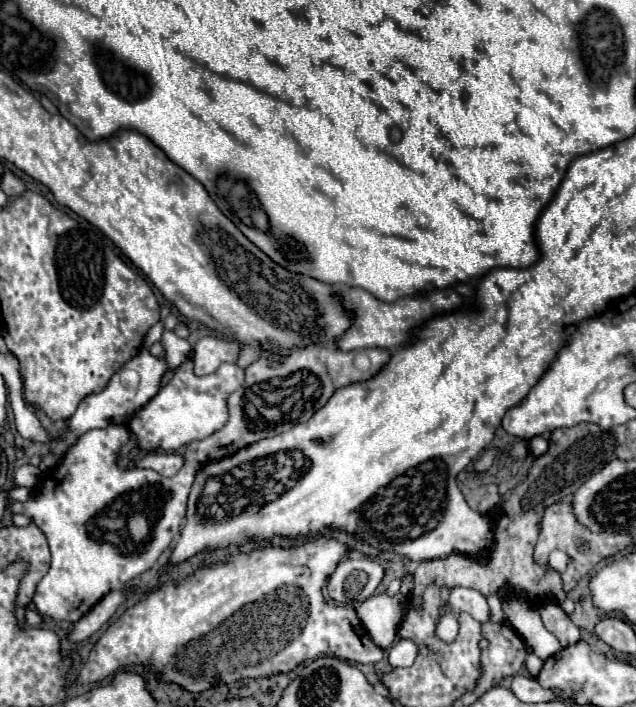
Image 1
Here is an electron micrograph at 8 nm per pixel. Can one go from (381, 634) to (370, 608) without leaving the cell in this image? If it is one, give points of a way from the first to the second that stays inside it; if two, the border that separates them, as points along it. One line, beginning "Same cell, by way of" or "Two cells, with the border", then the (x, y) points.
Same cell, by way of (377, 621)

